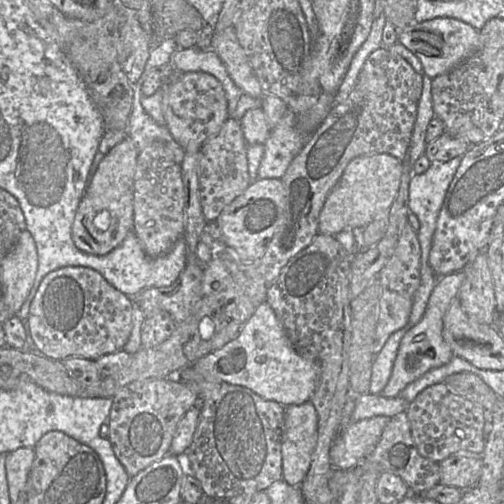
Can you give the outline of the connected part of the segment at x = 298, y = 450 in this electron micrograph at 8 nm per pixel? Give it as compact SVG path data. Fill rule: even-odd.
M311 401L285 407L284 432L282 437L282 477L292 486L300 486L305 478L313 450L317 443L318 416Z

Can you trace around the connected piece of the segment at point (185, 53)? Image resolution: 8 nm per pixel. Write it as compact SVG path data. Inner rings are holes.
M196 45L187 49L178 48L177 51L172 55L169 64L158 69L162 70L162 84L166 81L166 76L168 79L168 76L173 72L205 72L213 75L223 86L228 104L228 114L230 117L233 116L233 112L237 107L237 102L243 94L243 91L229 76L220 57L212 49L200 49Z

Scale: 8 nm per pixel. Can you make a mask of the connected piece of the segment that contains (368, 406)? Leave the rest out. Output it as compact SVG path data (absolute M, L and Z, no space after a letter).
M368 391L357 396L351 421L359 421L374 416L393 417L406 411L409 403L400 396L384 397L380 394L371 394Z

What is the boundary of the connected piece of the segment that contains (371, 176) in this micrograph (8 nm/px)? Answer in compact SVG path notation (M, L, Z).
M388 153L352 159L324 202L318 218L318 232L335 235L343 230L362 230L380 216L387 216L399 190L401 175L401 161Z

